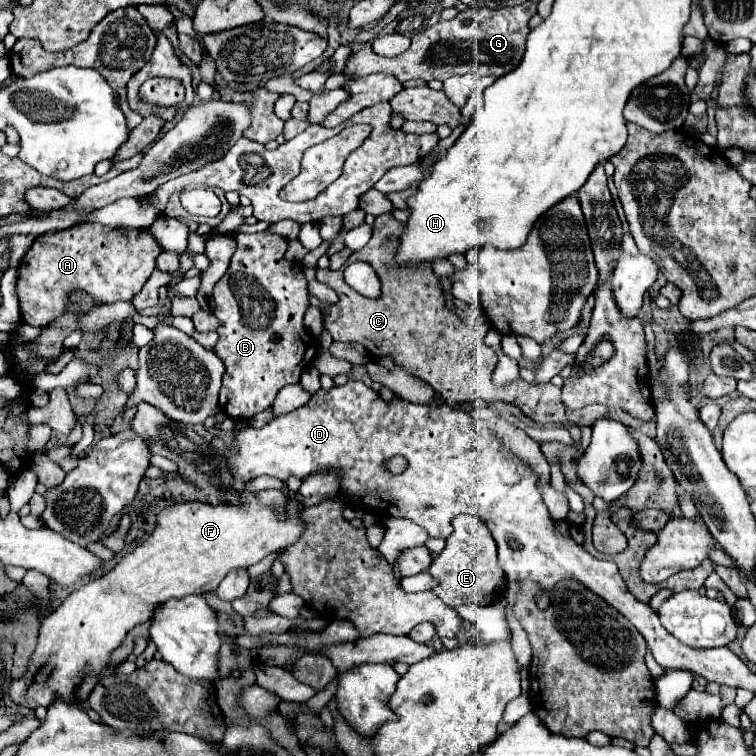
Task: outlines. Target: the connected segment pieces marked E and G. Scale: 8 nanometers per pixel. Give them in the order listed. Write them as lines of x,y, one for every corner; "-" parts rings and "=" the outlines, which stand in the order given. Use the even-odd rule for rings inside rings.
457,515
453,519
453,535
441,555
437,555
429,567
429,573
439,579
437,597
457,609
461,605
491,605
505,595
505,573
497,563
497,545
489,529
475,515
=
527,1
523,5
515,7
499,7
499,9
487,9
487,7
469,7
457,13
455,19
435,23
431,27
425,27
417,31
411,37
411,47
397,55
397,57
381,57
371,51
371,45
365,45
361,51
353,51
345,73
357,73
357,75
369,75
369,73
391,73
401,83
409,79
439,79
445,81
453,75
493,75
503,77
511,69
519,65
525,53
525,41
529,35
527,21
537,13
537,5
533,1

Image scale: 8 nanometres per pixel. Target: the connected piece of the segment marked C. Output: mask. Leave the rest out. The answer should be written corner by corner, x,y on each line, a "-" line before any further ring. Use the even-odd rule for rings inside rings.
391,213
379,215
373,223
373,237
361,249
355,251
345,265
353,261
365,261
373,265
381,279
381,297
367,299
343,279
343,267
339,271
319,269
317,281
333,287
339,295
339,303
327,309
325,327
331,333
333,341
355,341
361,343
369,357
391,357
397,365
405,367
411,375
429,383
435,391
439,391
451,405
463,401
505,401
519,407
529,419
535,423
555,423
563,419
563,415
585,415
585,425
593,427
597,419
609,415
609,409
603,405
589,405
581,411
571,411
561,405
561,389
553,383
545,385
529,385
525,381
513,381
509,385
495,385
493,369
497,365
497,355
489,349
469,327
447,307
445,293
441,289
441,281
433,275
433,269
427,265
399,269
391,263
391,257
397,253
397,241
403,231
403,223
395,221

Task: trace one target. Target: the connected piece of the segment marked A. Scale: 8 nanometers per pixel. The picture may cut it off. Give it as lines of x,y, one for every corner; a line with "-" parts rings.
81,223
63,231
39,235
17,269
15,287
19,295
21,319
33,327
45,327
65,311
67,295
73,289
81,289
93,295
99,305
103,303
109,305
115,301
131,301
141,291
147,277
155,269
155,259
161,251
163,247
155,241
155,237
151,237
151,233
147,233
147,229
111,229
99,223

